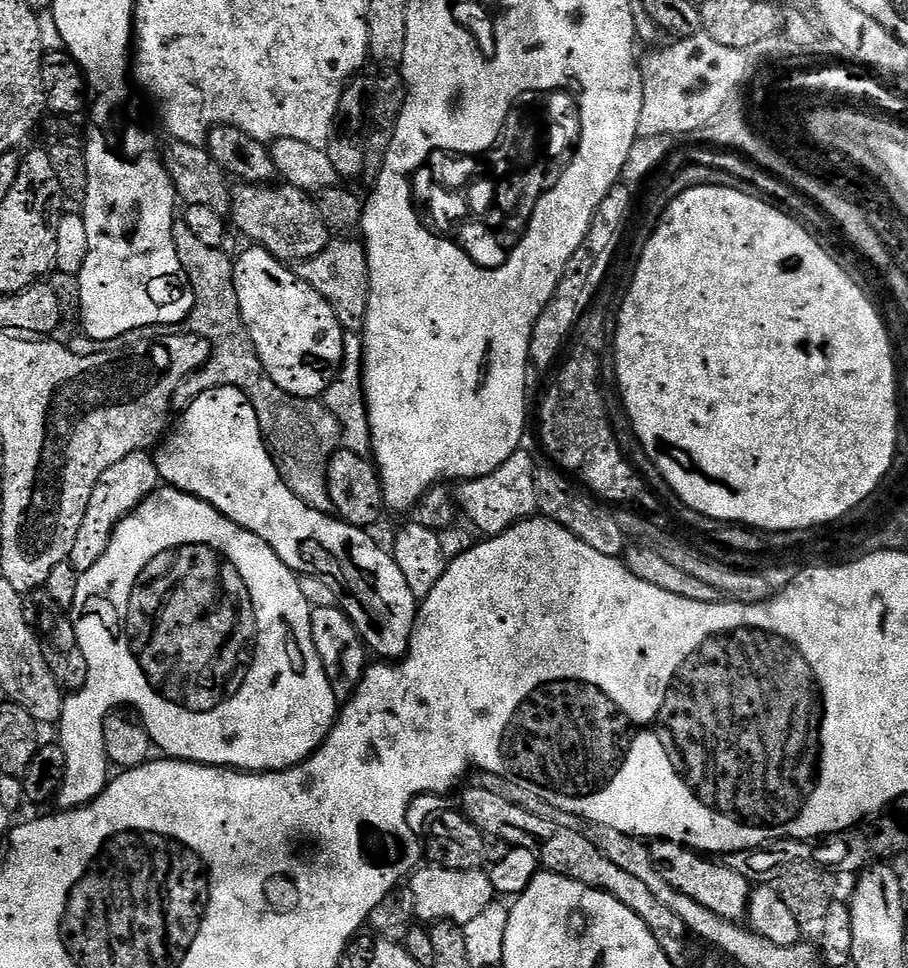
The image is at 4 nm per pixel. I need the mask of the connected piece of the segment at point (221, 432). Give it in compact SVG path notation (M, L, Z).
M228 387L203 392L179 419L176 429L174 424L154 452L161 481L169 488L189 492L199 500L205 500L227 520L262 538L262 542L270 545L274 554L278 554L278 558L282 558L284 565L293 572L300 576L320 576L322 582L326 582L326 586L334 590L339 611L348 615L349 622L364 639L363 647L369 653L377 652L380 655L377 657L384 662L396 662L404 657L410 646L418 601L410 590L405 575L399 570L393 553L387 547L384 549L371 536L371 531L356 528L335 515L306 506L306 502L302 502L302 498L298 498L298 494L294 494L294 490L286 486L264 445L264 436L258 426L258 414L254 414L254 406L250 406L246 394L242 394L242 390L237 388Z

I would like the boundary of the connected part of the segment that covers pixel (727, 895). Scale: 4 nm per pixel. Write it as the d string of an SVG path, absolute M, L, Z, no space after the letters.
M652 840L648 844L648 853L652 859L654 870L674 886L686 898L694 898L698 906L706 906L706 910L714 910L718 918L740 922L748 915L748 900L752 897L753 885L742 874L734 874L723 862L705 858L701 853L676 844L673 840Z

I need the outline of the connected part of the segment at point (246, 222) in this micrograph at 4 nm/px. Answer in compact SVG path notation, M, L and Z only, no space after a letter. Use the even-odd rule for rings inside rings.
M244 186L239 189L238 194L232 197L232 207L230 209L230 220L244 236L249 236L253 245L265 248L276 260L285 262L299 262L309 260L322 250L330 242L330 233L326 222L322 222L322 214L316 209L316 201L309 193L302 191L301 188L290 188L287 186Z

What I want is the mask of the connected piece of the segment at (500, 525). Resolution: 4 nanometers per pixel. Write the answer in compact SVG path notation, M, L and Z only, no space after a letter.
M517 450L494 470L473 480L462 480L454 488L454 504L474 527L481 537L497 536L523 520L533 519L538 512L538 490L534 490L538 464L525 450Z

